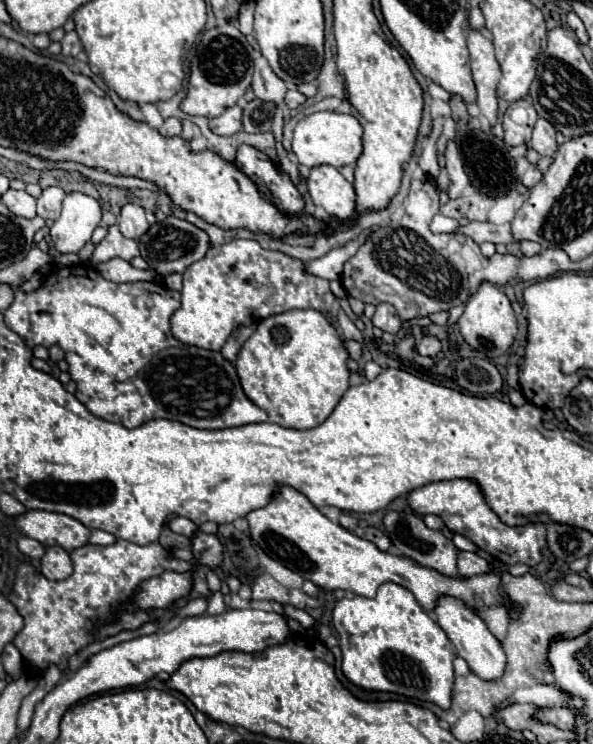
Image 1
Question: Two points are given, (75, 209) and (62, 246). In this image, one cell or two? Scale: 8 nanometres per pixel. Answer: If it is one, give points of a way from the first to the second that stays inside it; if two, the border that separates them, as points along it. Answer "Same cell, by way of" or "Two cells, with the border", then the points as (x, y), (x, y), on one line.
Same cell, by way of (80, 223)

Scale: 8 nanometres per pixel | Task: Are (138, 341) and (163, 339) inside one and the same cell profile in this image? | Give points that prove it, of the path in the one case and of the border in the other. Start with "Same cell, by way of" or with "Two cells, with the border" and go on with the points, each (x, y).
Same cell, by way of (152, 353)

